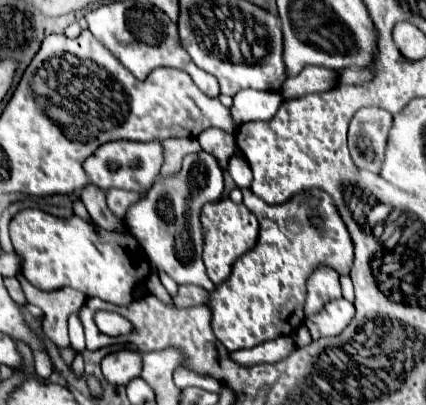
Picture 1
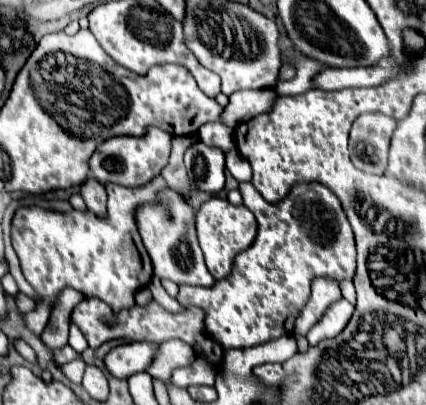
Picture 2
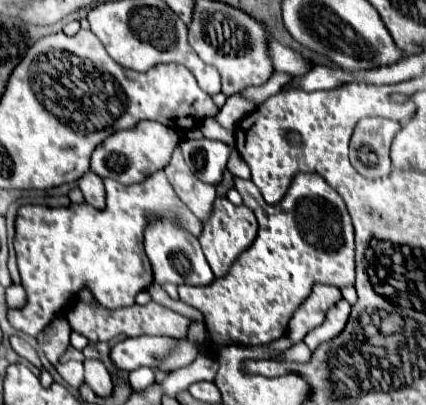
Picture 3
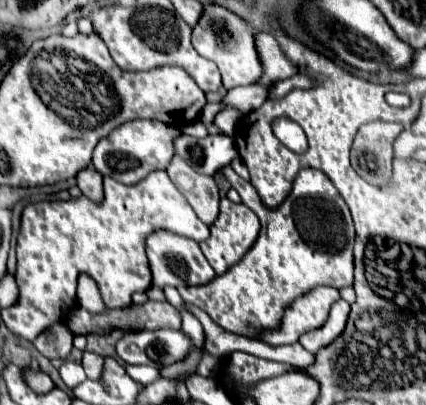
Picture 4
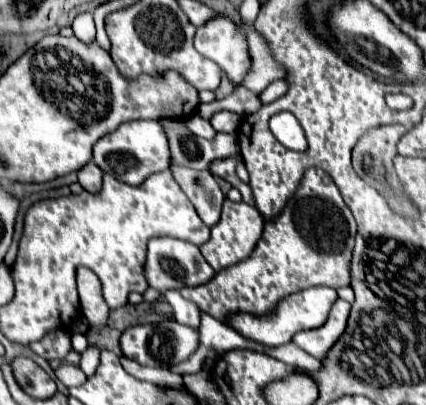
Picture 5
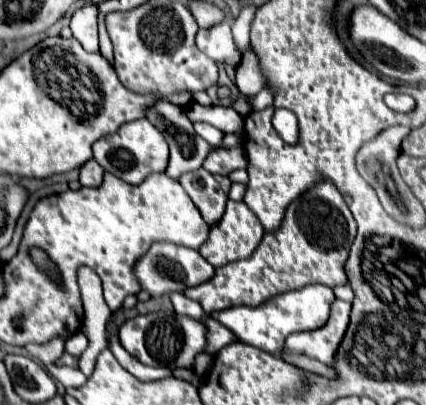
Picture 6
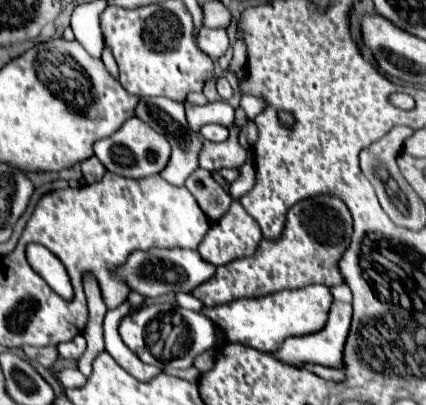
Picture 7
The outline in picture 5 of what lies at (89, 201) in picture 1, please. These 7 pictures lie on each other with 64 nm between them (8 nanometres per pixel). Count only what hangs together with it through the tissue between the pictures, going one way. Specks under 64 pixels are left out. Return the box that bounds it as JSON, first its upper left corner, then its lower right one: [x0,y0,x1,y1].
[78,162,102,194]

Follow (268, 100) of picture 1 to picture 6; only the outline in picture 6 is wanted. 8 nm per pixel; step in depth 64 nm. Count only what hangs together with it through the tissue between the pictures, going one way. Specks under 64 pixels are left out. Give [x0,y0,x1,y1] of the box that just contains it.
[186,102,244,133]

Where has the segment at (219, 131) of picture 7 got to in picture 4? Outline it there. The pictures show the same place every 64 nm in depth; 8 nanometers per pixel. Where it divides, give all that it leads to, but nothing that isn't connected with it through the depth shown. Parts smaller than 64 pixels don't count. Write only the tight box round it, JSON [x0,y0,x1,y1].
[182,120,208,138]

